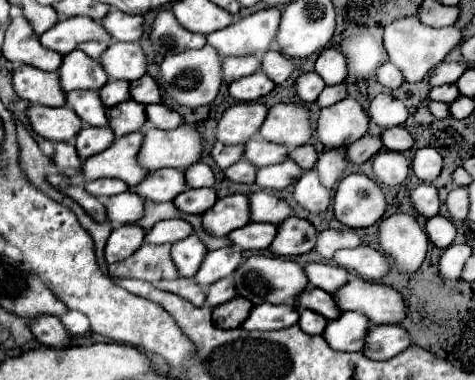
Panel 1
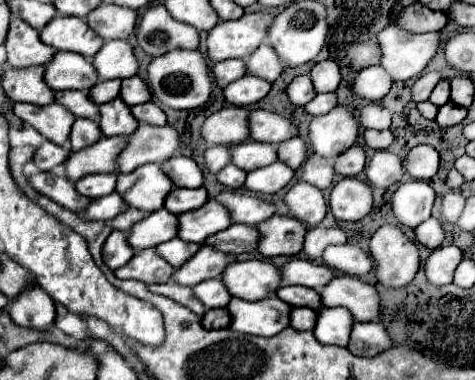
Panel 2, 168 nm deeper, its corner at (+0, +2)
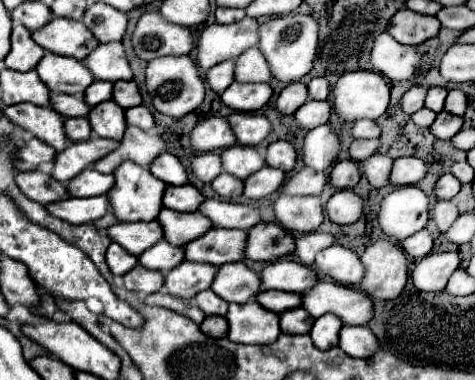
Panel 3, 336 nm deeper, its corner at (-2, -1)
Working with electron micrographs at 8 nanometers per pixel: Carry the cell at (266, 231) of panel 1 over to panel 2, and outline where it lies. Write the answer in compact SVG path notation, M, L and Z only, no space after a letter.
M230 225L224 231L218 231L216 235L210 235L204 245L214 247L216 251L222 253L232 253L232 255L240 255L240 253L248 253L256 249L256 241L258 241L258 231L256 227L248 227L248 225Z

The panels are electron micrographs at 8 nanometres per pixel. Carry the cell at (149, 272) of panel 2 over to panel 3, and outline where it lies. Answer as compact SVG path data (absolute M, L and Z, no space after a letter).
M138 264L138 266L134 266L134 270L124 274L124 286L142 296L158 292L164 286L164 272L148 270L142 264Z

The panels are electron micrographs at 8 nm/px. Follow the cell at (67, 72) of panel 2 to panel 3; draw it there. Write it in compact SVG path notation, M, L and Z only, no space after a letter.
M46 52L46 56L38 62L36 72L52 92L82 94L84 90L68 90L68 88L88 88L94 82L94 76L84 66L84 62L68 56L58 56L52 52Z

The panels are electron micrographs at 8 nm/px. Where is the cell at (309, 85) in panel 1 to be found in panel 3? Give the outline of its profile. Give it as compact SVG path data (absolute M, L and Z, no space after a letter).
M292 82L292 84L288 84L288 86L280 92L280 96L278 96L278 100L276 100L274 106L276 106L282 114L294 114L306 100L308 100L308 88L306 88L306 84L302 84L302 82Z

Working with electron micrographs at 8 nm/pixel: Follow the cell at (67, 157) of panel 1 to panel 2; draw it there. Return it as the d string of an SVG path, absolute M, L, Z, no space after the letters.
M44 141L38 149L36 149L36 155L34 155L34 165L40 169L40 171L50 171L52 167L56 165L62 165L68 157L68 151L52 141Z

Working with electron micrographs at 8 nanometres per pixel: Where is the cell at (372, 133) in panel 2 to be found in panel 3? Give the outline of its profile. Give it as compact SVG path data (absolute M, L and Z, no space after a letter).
M354 140L350 146L350 158L356 162L364 162L366 158L370 158L372 154L376 154L380 148L380 140Z

